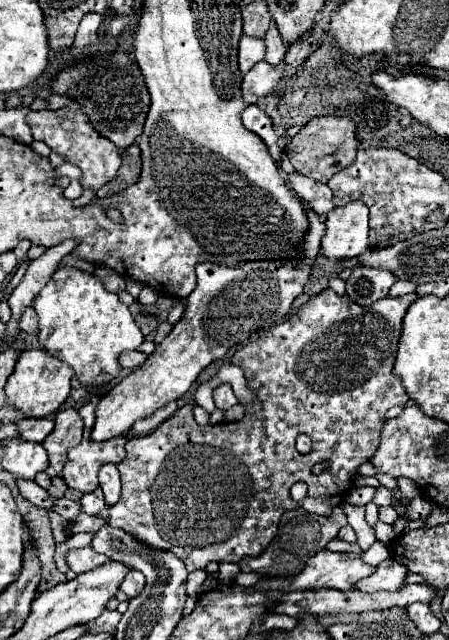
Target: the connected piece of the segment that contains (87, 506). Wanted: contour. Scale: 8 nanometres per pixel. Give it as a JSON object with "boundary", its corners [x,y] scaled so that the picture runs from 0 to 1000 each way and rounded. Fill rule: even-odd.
{"boundary":[[[218,761],[214,767],[183,773],[183,780],[178,780],[178,792],[183,792],[183,798],[196,802],[196,805],[218,805],[218,802],[227,802],[227,795],[236,792],[227,764]]]}

